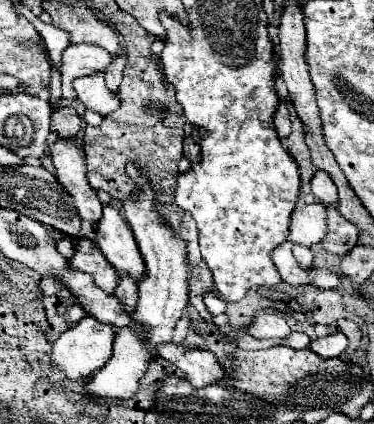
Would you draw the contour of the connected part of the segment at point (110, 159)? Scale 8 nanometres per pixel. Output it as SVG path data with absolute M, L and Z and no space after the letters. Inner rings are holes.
M111 16L109 22L115 26L115 30L125 38L125 54L127 54L127 66L123 70L123 80L117 90L117 96L121 100L121 106L103 116L101 126L87 126L83 132L83 150L87 156L87 178L93 190L105 190L115 200L123 202L129 198L129 192L133 192L133 184L129 182L129 176L125 174L125 162L135 162L153 182L161 212L165 214L165 220L171 224L171 230L187 242L189 250L189 264L191 264L191 286L189 286L189 298L193 308L199 312L199 316L209 324L209 328L219 330L225 338L233 338L229 332L223 332L219 326L213 324L213 316L207 312L203 304L203 294L213 292L213 278L211 272L201 258L199 244L197 244L197 226L193 222L191 214L185 214L175 204L175 188L177 188L177 176L179 176L179 160L183 156L183 138L185 138L185 114L181 110L181 104L175 98L175 90L169 82L165 82L165 74L159 64L159 56L151 54L151 44L155 40L153 34L149 34L145 28L141 28L133 16Z

